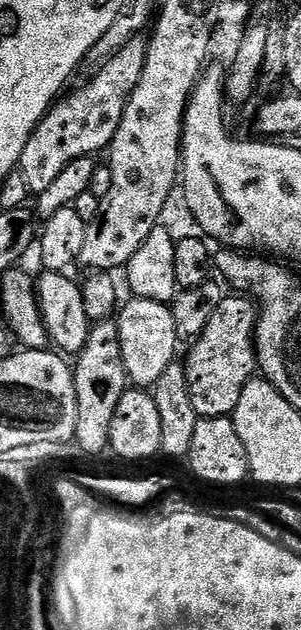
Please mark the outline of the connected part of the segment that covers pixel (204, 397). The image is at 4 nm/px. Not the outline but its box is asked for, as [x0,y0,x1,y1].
[183,293,258,418]

